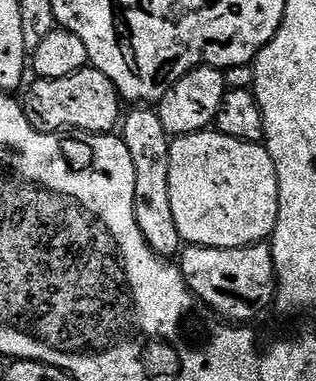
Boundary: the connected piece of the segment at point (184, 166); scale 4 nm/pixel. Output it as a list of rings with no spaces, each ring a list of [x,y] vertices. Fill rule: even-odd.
[[[216,129],[198,131],[194,135],[177,136],[170,144],[170,168],[168,169],[168,193],[172,197],[172,217],[176,221],[176,229],[180,229],[183,244],[196,247],[219,247],[220,249],[236,249],[250,247],[253,243],[269,240],[274,233],[274,226],[278,220],[278,178],[276,165],[272,165],[272,157],[262,143],[240,141],[236,137],[220,134]]]

